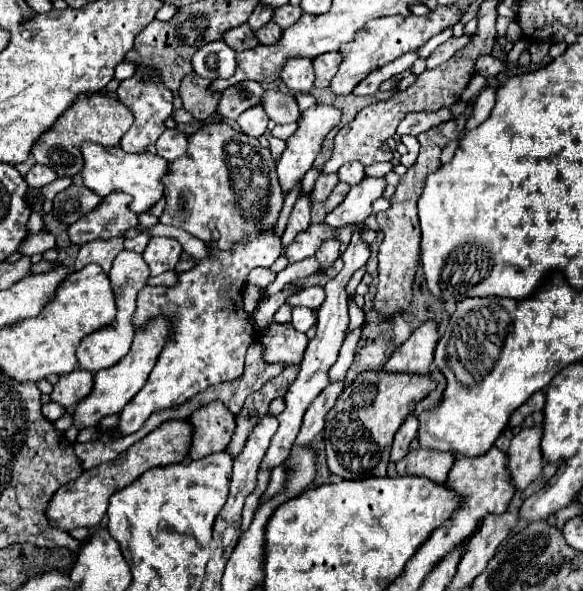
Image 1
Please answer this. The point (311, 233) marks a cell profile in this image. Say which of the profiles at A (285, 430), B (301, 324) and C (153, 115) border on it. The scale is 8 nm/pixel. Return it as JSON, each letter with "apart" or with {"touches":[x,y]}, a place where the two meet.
{"A":{"touches":[352,234]},"B":"apart","C":"apart"}

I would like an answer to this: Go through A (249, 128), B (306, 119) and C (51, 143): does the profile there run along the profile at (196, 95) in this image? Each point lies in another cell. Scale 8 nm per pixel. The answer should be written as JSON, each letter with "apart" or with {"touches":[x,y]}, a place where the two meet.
{"A":"apart","B":"apart","C":"apart"}

